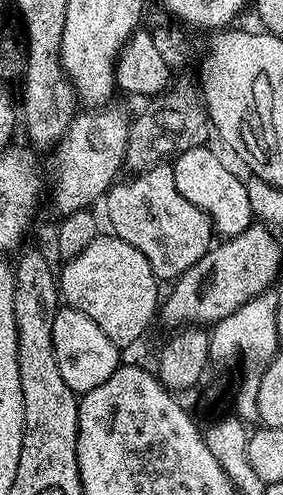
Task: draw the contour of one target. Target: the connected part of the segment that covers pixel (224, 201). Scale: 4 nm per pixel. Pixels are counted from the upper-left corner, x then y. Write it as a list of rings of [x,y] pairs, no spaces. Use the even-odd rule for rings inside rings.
[[[199,145],[185,153],[177,153],[171,162],[174,184],[212,221],[212,228],[221,238],[237,236],[254,224],[247,184],[208,145]]]

